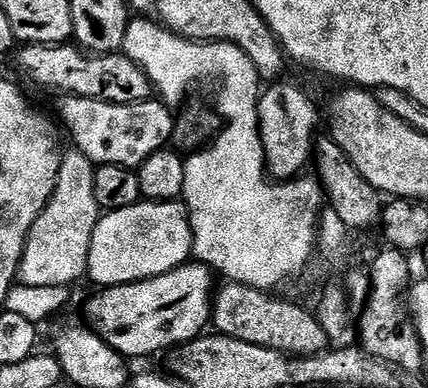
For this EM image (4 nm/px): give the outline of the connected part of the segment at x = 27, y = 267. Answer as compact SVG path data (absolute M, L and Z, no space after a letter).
M73 148L65 151L56 188L26 235L26 247L18 263L17 281L21 285L32 288L73 287L74 281L86 274L88 248L100 217L96 196L92 192L95 169L95 163L90 162L84 152Z

